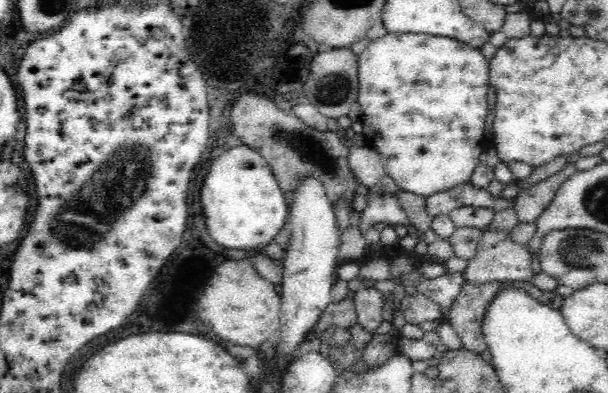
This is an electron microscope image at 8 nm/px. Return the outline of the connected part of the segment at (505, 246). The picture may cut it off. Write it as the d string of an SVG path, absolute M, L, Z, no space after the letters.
M508 229L483 230L476 255L470 258L464 269L464 283L479 284L487 281L533 281L534 271L530 266L530 248L528 244L512 241Z

